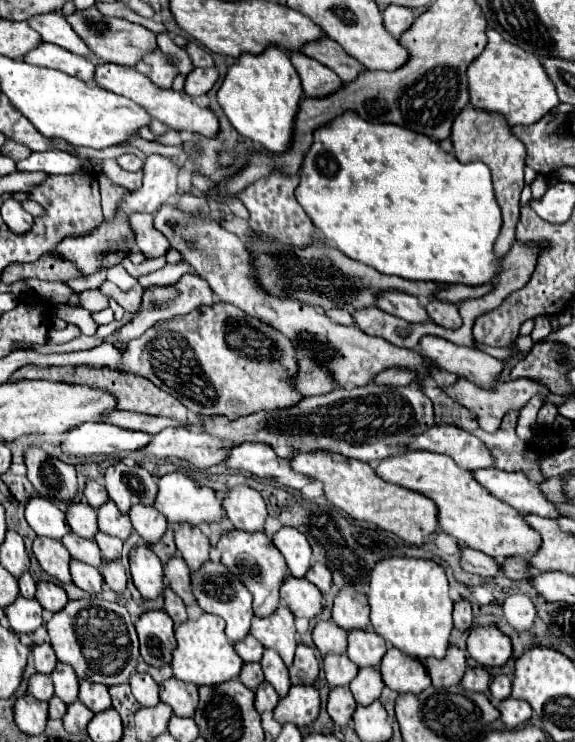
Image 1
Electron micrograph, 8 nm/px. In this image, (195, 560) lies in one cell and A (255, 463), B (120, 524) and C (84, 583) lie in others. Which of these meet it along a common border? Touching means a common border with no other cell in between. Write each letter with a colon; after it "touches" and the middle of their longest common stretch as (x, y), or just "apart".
A: apart
B: apart
C: apart

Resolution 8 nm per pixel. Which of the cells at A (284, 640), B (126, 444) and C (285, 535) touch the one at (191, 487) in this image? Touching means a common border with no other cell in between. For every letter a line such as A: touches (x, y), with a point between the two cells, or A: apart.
A: apart
B: apart
C: apart

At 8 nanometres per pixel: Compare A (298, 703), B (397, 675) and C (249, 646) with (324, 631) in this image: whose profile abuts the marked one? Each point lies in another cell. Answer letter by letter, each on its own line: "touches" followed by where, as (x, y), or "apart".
A: apart
B: apart
C: apart

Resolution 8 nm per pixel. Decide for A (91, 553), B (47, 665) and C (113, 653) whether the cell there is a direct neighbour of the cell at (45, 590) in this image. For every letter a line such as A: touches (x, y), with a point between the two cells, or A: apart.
A: apart
B: apart
C: touches (61, 609)

